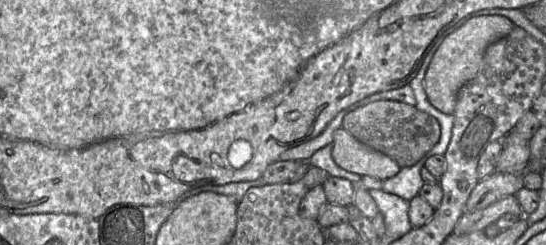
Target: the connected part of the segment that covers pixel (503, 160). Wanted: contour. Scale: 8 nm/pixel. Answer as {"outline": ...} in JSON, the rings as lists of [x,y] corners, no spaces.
{"outline":[[[510,131],[502,140],[501,152],[495,164],[495,171],[521,174],[527,168],[529,156],[529,141]]]}

